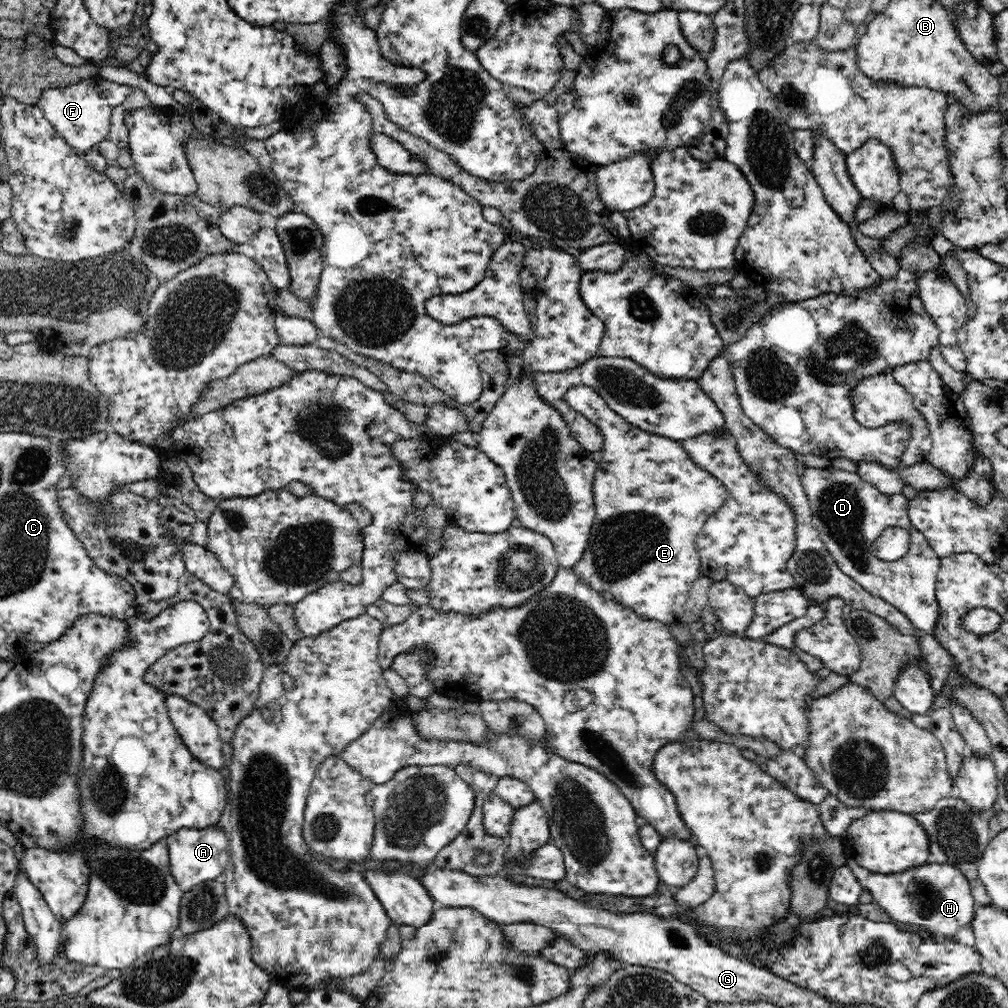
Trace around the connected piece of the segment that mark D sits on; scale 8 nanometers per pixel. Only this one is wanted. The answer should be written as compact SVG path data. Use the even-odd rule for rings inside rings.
M832 466L806 467L801 483L811 508L812 524L838 568L870 594L895 606L918 630L934 636L940 614L935 595L940 557L930 548L924 535L911 525L906 497L902 493L888 496L862 480L858 473ZM888 527L908 529L910 535L907 554L892 562L879 559L873 550L873 542Z

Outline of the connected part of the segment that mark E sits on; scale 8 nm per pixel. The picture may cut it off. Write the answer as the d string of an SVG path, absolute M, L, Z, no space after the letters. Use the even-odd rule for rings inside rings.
M578 385L572 386L565 394L566 402L578 413L583 414L592 421L601 431L603 436L603 454L602 460L599 462L596 474L593 482L593 501L595 508L595 520L591 528L591 536L588 541L588 546L584 550L584 554L578 560L578 564L573 566L573 571L582 579L582 581L588 583L588 586L592 587L597 593L604 594L610 599L614 599L616 603L620 603L622 607L628 607L628 610L634 611L640 619L656 620L660 623L670 624L675 622L684 614L684 604L688 600L688 592L692 588L696 579L701 575L701 561L699 555L699 549L697 548L697 539L702 532L704 523L708 521L724 504L726 498L728 498L728 491L725 490L724 485L716 479L716 477L710 475L708 471L701 469L690 458L690 455L684 450L681 445L681 441L672 440L663 436L658 436L650 432L646 432L644 429L638 429L635 425L630 424L624 417L620 416L615 409L612 409L607 401L599 395L599 392L593 390L588 386Z

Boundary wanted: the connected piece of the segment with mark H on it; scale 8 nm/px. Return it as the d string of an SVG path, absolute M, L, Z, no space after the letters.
M849 858L847 865L854 871L862 888L872 894L877 906L895 922L914 924L921 926L924 933L939 933L954 938L961 928L969 926L974 919L976 904L971 885L967 876L952 865L924 864L891 875L870 872Z

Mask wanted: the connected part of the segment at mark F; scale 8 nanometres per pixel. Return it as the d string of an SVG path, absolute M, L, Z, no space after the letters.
M98 74L64 88L58 86L45 90L37 105L59 135L83 157L90 148L108 139L112 110L128 98L130 88L131 86L104 79Z

